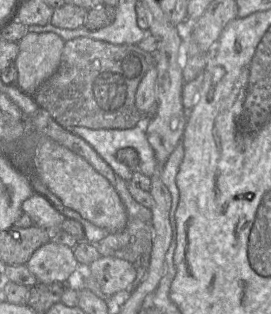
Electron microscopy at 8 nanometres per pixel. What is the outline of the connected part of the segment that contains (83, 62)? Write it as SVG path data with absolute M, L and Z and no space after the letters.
M78 37L65 42L61 61L56 72L45 80L33 93L33 98L40 109L44 109L49 115L64 128L82 126L90 129L130 129L136 125L143 125L146 122L136 107L135 96L139 83L147 71L156 65L156 53L150 53L141 49L138 44L112 44L109 42L95 40L88 37Z

